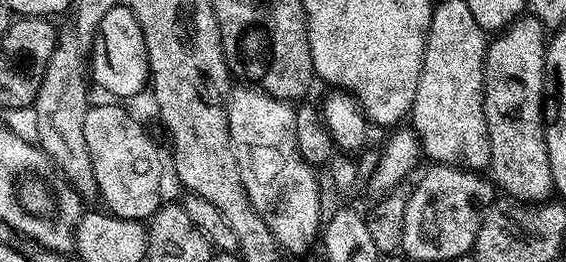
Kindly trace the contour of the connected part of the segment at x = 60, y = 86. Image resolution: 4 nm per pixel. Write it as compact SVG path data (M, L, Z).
M66 26L58 36L58 42L46 60L40 90L36 95L33 113L36 112L36 138L38 146L53 160L60 174L71 184L83 201L99 197L97 178L89 147L86 146L83 123L90 107L88 100L88 64L76 41L75 30Z

